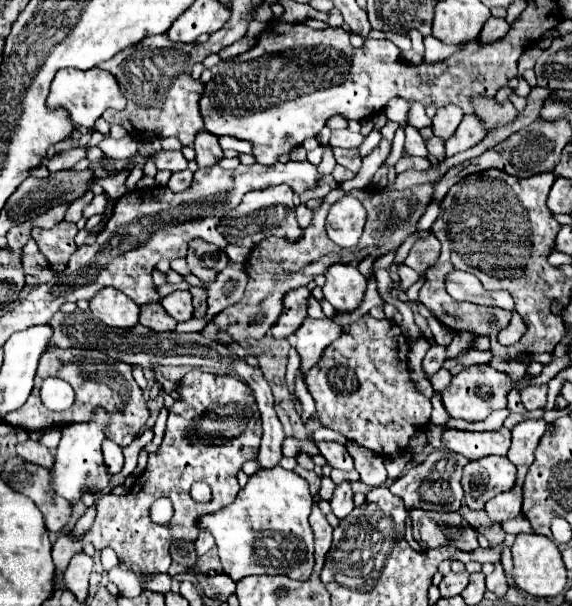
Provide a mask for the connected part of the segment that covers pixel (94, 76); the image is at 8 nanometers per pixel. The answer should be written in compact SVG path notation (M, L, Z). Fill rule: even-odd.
M65 68L59 70L53 84L51 84L51 92L47 98L47 108L65 108L69 112L69 118L81 126L81 128L93 128L95 120L107 110L107 108L115 108L115 110L123 110L125 108L125 98L119 92L117 80L101 70L101 68L91 68L91 70L75 70L75 68Z

